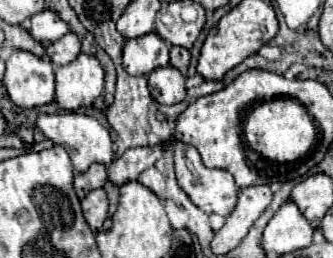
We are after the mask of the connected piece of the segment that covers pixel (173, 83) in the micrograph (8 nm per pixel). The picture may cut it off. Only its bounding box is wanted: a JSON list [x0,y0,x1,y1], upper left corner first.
[148,67,186,105]

